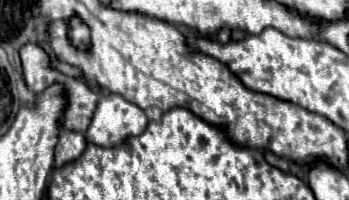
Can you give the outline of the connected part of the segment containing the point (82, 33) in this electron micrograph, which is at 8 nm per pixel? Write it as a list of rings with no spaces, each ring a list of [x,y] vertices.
[[[74,18],[70,22],[70,36],[72,36],[72,42],[80,48],[88,46],[88,40],[90,40],[90,32],[88,32],[88,26],[84,22],[80,22],[78,18]]]

